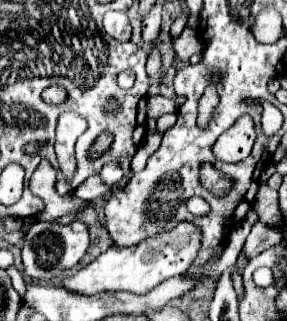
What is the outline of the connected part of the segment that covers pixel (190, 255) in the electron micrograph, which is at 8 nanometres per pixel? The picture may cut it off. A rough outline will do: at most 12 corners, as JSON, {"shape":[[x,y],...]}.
{"shape":[[196,223],[108,249],[62,287],[144,295],[184,275],[198,255]]}

